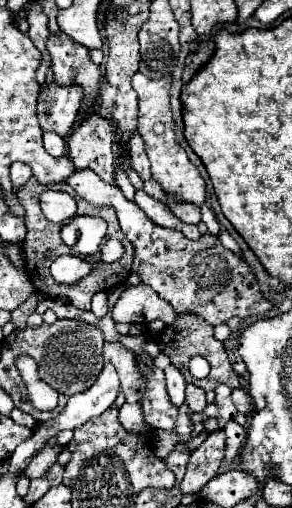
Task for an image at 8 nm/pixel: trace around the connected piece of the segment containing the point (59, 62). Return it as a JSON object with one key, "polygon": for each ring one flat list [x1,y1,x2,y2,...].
{"polygon":[[56,34,50,36,48,42,48,52,52,56,52,70,54,70,54,82,58,86,66,84,76,84,82,88,82,104,80,104,80,114,86,118,94,110,94,102,98,96,100,88,100,76,102,70,88,58,88,50,84,46,78,46,70,36,66,34]]}

